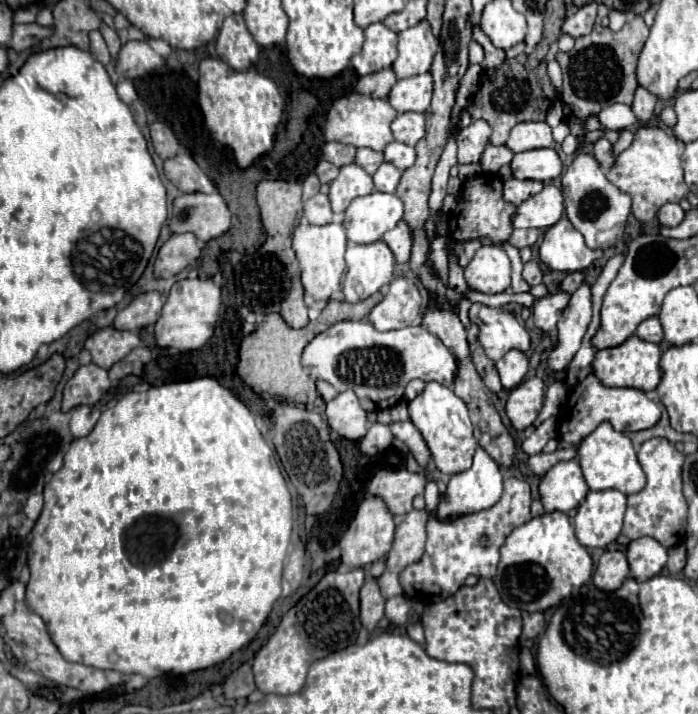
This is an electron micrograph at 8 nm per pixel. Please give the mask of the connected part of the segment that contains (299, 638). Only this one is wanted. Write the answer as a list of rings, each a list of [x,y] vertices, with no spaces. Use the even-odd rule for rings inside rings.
[[[354,569],[350,573],[326,573],[322,577],[322,581],[308,593],[304,595],[280,621],[278,629],[274,631],[274,635],[268,639],[268,643],[256,653],[254,657],[254,679],[256,679],[256,689],[264,695],[268,693],[276,693],[276,695],[292,695],[298,693],[306,681],[306,673],[308,667],[320,659],[326,657],[330,651],[334,649],[344,649],[348,645],[352,645],[358,637],[360,631],[360,619],[358,619],[358,593],[360,587],[364,585],[364,569]]]

